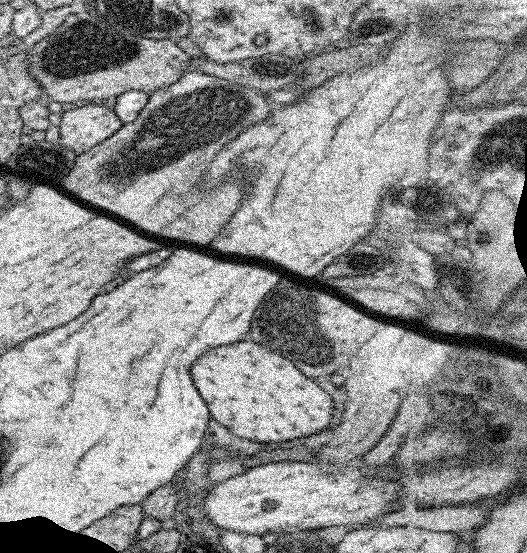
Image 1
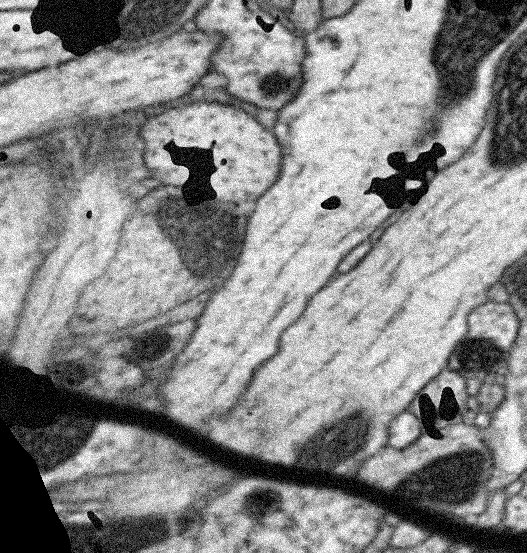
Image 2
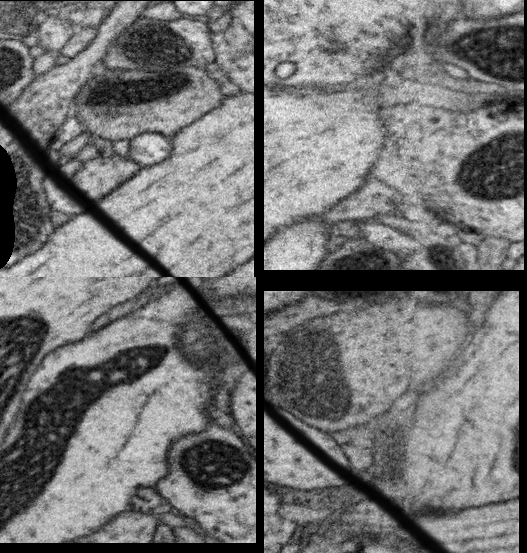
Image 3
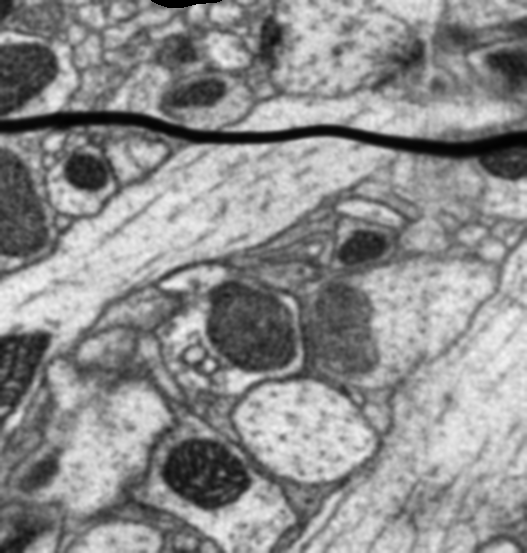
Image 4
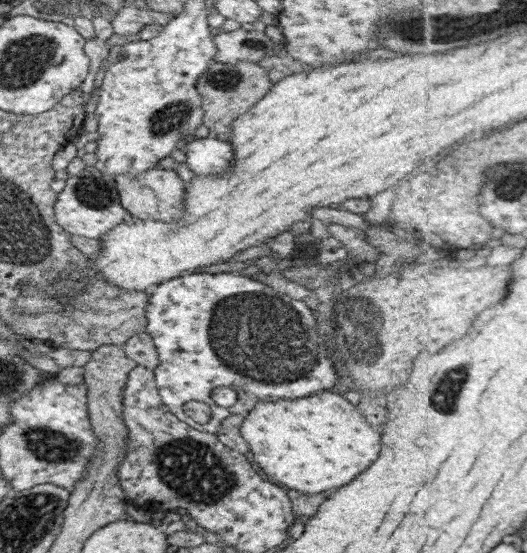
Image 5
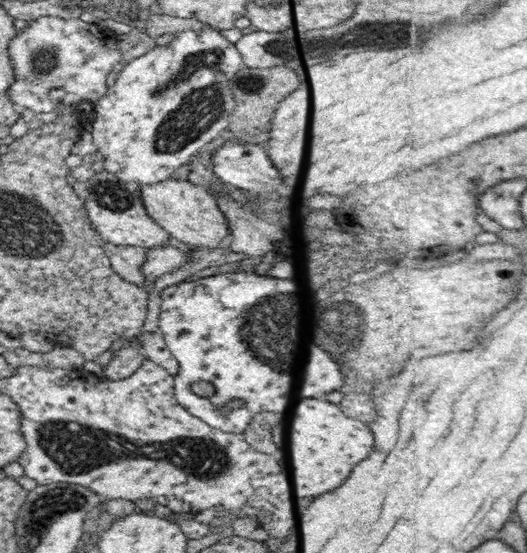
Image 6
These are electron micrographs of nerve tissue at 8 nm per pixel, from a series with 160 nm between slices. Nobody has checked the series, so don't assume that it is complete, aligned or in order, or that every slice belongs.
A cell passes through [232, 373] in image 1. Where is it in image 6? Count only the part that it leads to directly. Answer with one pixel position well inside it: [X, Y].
[305, 451]

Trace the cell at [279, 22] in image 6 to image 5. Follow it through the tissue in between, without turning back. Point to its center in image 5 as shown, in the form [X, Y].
[238, 7]

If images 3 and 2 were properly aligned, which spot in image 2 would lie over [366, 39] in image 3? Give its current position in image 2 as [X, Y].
[225, 518]

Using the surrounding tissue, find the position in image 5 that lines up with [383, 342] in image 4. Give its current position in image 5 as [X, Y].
[383, 350]

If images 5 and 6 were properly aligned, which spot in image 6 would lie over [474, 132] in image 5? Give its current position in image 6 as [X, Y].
[456, 133]

